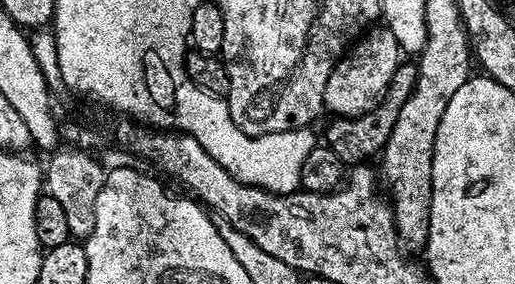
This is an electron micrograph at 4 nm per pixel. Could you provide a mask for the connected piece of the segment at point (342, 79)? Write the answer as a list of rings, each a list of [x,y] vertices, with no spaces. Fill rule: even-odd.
[[[378,24],[373,28],[367,29],[347,49],[346,53],[338,59],[338,63],[332,68],[332,72],[324,84],[325,109],[327,111],[331,110],[331,115],[343,118],[356,118],[359,114],[367,114],[377,104],[378,99],[385,95],[388,84],[392,80],[396,68],[400,65],[400,58],[398,57],[400,57],[398,41],[396,40],[396,36],[392,36],[392,32],[386,25]]]

